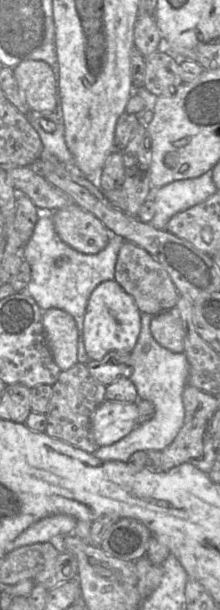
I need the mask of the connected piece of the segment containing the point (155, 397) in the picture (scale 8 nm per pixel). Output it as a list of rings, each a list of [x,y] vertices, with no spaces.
[[[141,313],[141,331],[137,344],[130,353],[134,367],[130,379],[137,389],[139,399],[150,401],[154,405],[155,414],[150,421],[137,425],[120,441],[99,447],[93,455],[102,461],[129,462],[137,451],[163,451],[174,441],[183,426],[185,409],[182,394],[188,381],[189,363],[184,353],[171,352],[156,342],[150,330],[152,317],[153,315]]]

